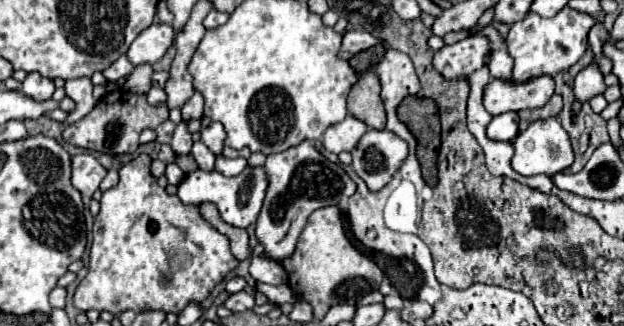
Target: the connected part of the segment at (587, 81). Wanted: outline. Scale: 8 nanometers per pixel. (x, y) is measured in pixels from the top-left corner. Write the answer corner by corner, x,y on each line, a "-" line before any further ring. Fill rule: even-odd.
592,62
584,70
580,70
574,78
574,96
576,96
576,100
572,104
572,120
580,114
584,102
602,94
604,90
606,90
606,84
604,84
604,76
600,72
598,62

